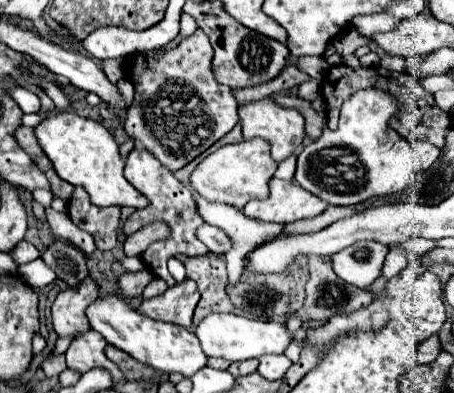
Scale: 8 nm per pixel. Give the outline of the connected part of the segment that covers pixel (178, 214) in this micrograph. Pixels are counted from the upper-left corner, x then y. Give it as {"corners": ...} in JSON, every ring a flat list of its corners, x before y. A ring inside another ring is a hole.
{"corners":[[140,144,134,146,134,150,126,156,126,170,124,170,126,180,138,190,142,192,148,200,150,206,144,210,136,210,126,222,124,222,124,234,134,234,140,228,144,228,146,224,152,222,166,222,170,228,170,236,166,240,158,240,154,244,148,246,148,250,142,254,144,264,148,266,148,270,152,270,156,276,166,280,166,260,176,256,176,254,184,254,184,256,204,256,208,254,208,248,194,236,196,228,202,226,202,218,196,212,196,202,192,198,192,192,186,184,182,184,180,180,174,178,174,174,170,170,166,170,146,148,142,148]]}

